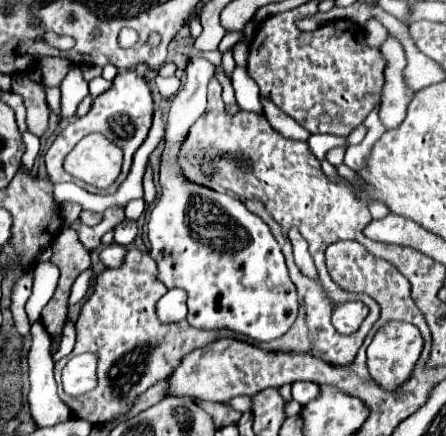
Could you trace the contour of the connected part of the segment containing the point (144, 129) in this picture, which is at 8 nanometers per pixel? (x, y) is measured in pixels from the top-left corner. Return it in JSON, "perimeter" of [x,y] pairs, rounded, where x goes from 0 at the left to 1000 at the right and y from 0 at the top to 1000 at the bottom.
{"perimeter":[[[283,161],[260,170],[260,179],[251,183],[251,202],[238,206],[233,216],[224,216],[220,225],[211,225],[211,239],[202,248],[202,257],[184,271],[170,271],[161,284],[152,284],[117,326],[117,335],[108,339],[108,349],[99,353],[99,372],[103,372],[103,399],[117,417],[166,417],[166,408],[143,390],[143,362],[148,353],[202,303],[224,303],[233,307],[247,326],[260,326],[274,344],[278,344],[278,376],[274,376],[274,404],[265,404],[265,413],[238,431],[238,436],[206,436],[206,445],[256,445],[265,436],[265,427],[283,413],[291,381],[296,381],[296,358],[300,349],[314,339],[314,330],[323,326],[323,317],[332,312],[332,298],[341,289],[341,216],[336,202],[327,193],[327,183],[318,174],[305,170],[305,161]]]}

